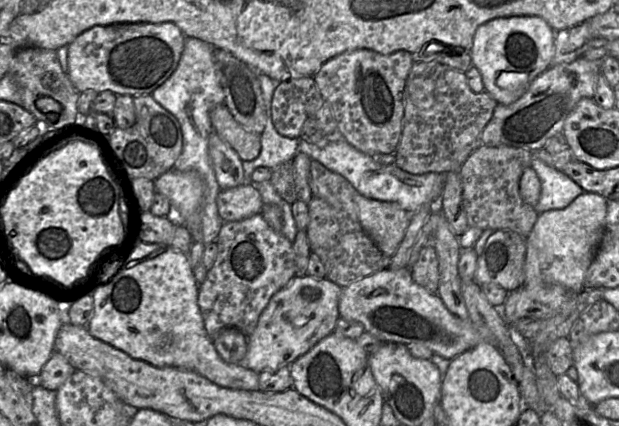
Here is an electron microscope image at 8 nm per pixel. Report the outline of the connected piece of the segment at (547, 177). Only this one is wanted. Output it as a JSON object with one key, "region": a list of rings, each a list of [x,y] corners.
{"region":[[[533,153],[531,167],[536,172],[541,194],[534,209],[539,213],[564,209],[585,191],[563,172],[547,165]]]}

